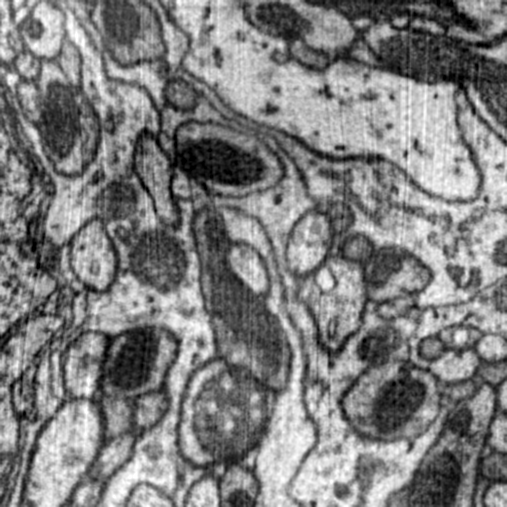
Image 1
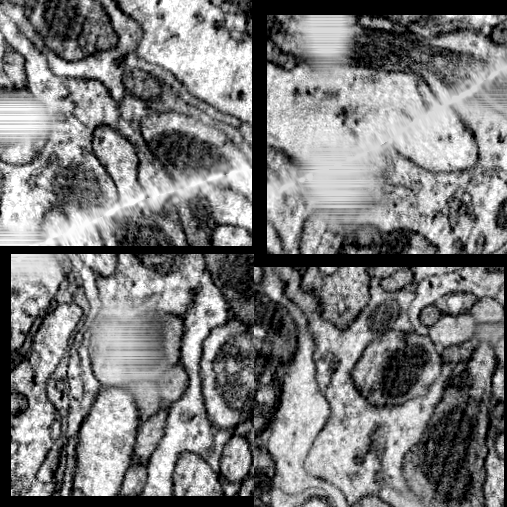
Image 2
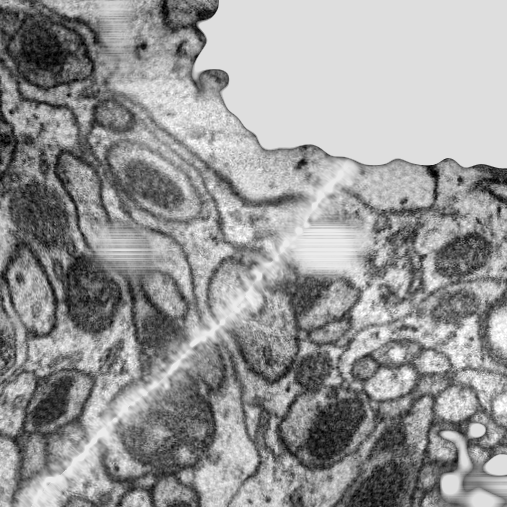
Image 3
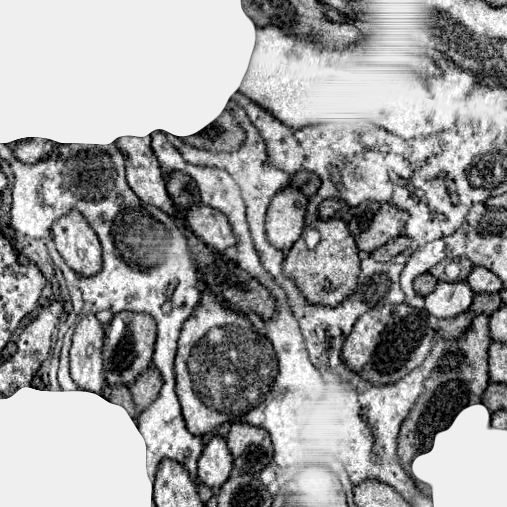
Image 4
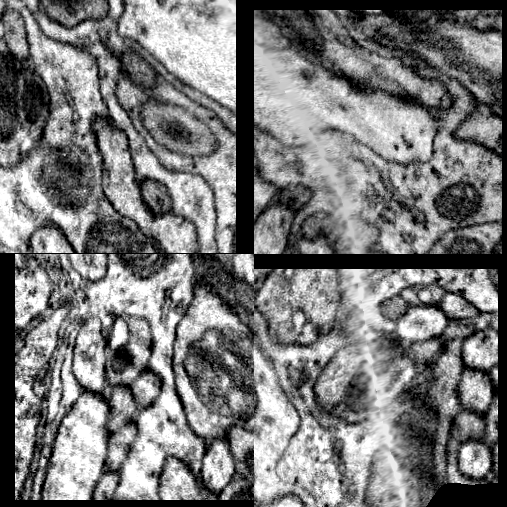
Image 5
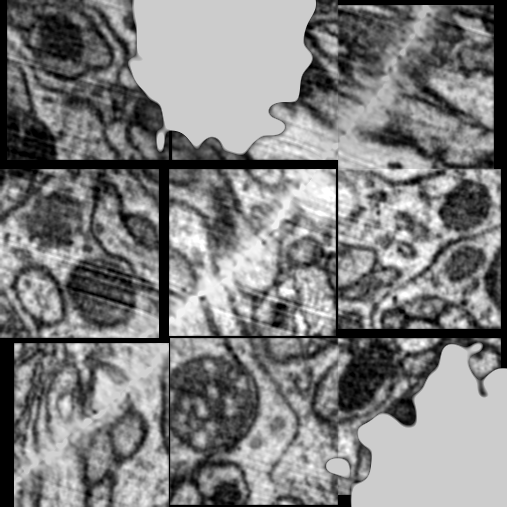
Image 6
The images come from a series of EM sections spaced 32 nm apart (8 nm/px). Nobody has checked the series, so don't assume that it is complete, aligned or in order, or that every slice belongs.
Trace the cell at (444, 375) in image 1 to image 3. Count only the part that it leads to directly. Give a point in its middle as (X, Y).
(389, 383)

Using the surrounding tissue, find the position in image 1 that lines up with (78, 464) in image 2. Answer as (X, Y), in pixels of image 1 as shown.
(29, 471)

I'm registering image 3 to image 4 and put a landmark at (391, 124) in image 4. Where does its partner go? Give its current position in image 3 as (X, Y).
(367, 198)

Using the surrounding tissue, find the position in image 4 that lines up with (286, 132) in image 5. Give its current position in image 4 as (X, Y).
(287, 114)

